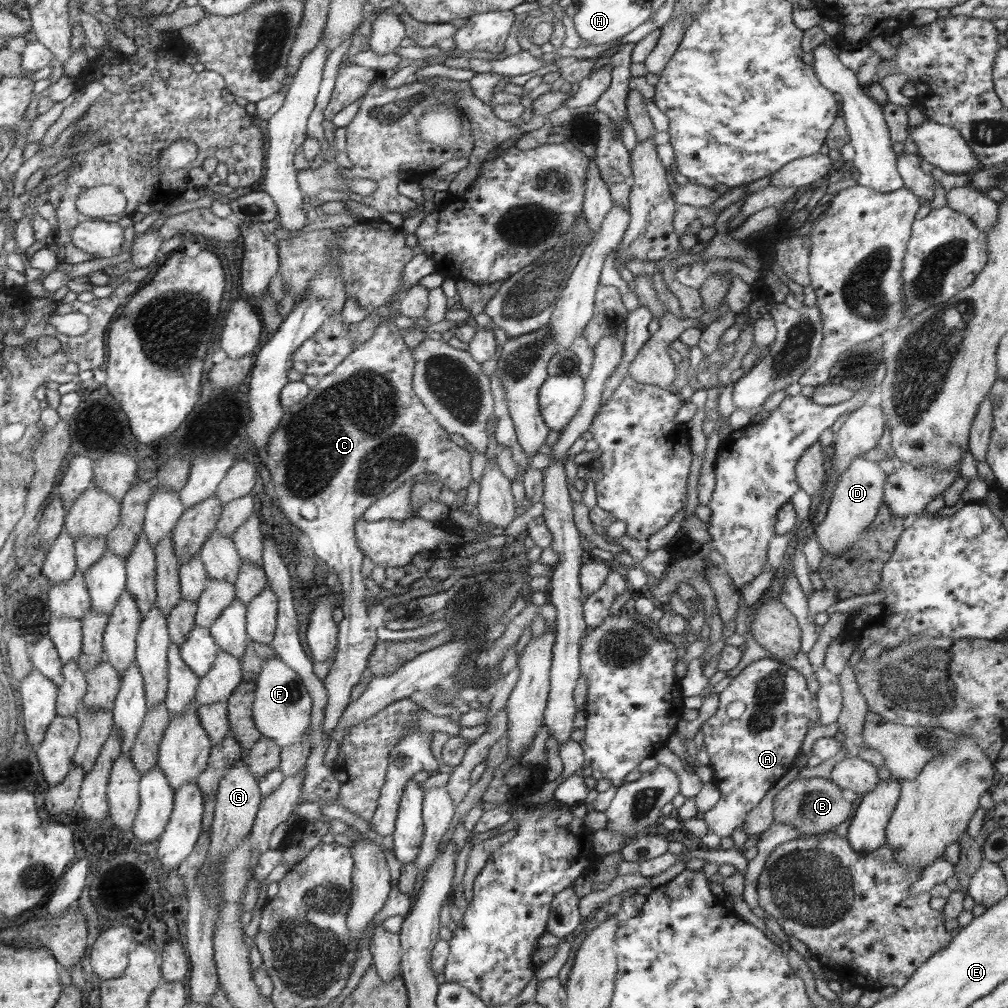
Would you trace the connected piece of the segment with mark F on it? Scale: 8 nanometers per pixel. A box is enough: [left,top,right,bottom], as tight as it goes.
[253,654,313,749]

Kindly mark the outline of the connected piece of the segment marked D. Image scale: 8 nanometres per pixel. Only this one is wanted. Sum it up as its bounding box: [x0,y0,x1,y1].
[815,456,887,554]

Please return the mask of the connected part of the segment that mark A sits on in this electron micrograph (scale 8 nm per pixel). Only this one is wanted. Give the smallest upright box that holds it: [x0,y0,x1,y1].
[702,658,821,838]

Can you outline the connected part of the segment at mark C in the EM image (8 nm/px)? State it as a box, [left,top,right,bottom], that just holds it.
[264,318,471,738]

